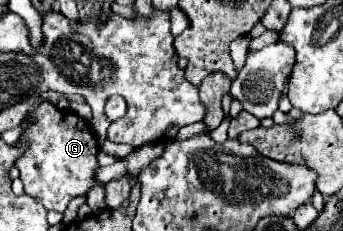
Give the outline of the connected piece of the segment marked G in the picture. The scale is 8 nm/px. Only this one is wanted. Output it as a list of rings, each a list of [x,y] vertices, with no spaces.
[[[42,101],[28,117],[18,139],[18,145],[24,147],[24,155],[16,161],[24,191],[38,199],[48,211],[64,213],[74,197],[86,195],[90,187],[98,185],[94,179],[98,171],[98,139],[88,123],[60,111],[50,101]]]

